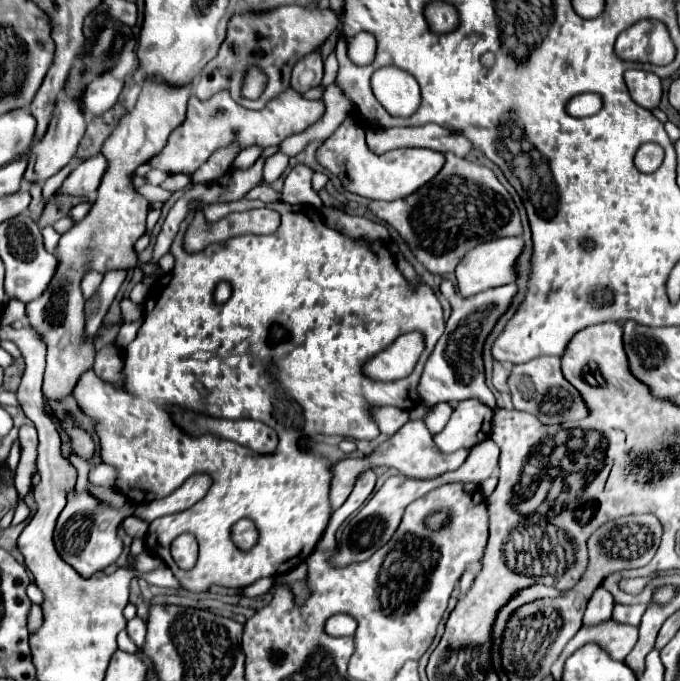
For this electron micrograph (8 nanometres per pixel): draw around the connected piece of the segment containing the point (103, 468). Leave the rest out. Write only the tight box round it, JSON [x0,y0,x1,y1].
[88,463,116,488]

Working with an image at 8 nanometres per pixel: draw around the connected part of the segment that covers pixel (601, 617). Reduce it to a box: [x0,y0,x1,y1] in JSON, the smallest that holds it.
[584,587,614,625]

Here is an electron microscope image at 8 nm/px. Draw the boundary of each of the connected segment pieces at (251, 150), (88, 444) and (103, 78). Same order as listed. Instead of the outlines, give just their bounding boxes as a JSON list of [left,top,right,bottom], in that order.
[[232,145,262,169],[62,421,94,459],[82,71,124,115]]

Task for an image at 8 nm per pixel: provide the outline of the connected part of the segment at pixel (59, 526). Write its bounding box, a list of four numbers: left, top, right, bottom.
[54,493,134,577]

